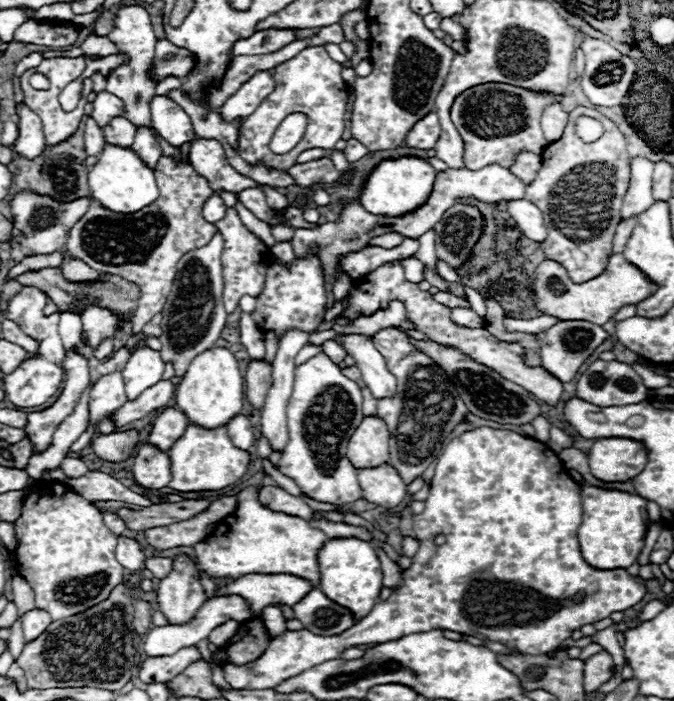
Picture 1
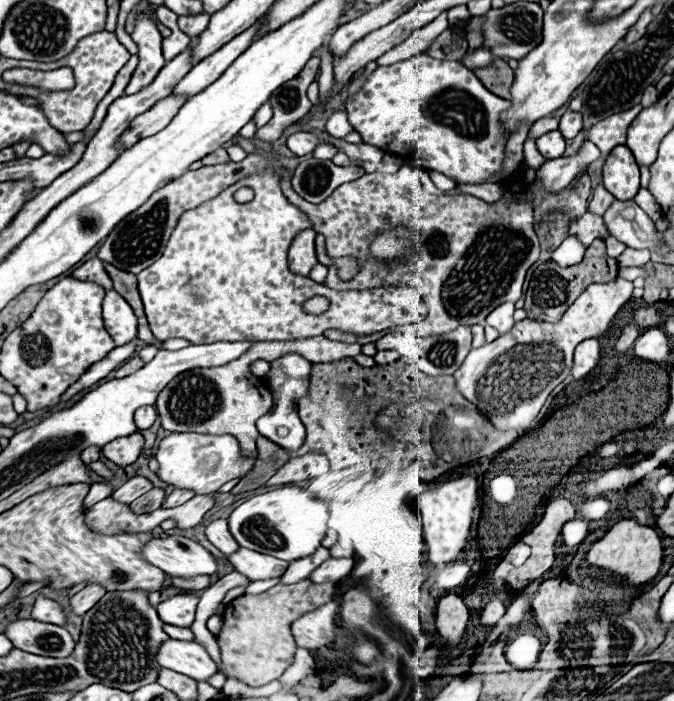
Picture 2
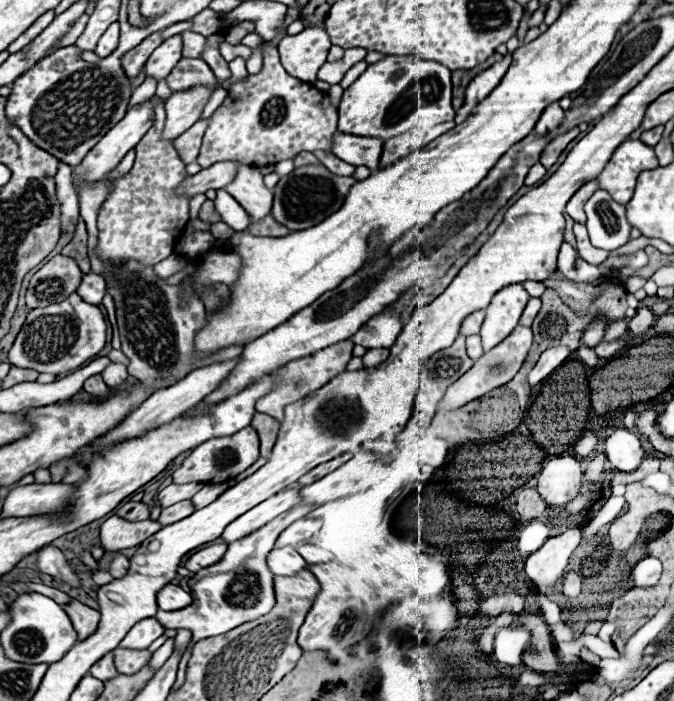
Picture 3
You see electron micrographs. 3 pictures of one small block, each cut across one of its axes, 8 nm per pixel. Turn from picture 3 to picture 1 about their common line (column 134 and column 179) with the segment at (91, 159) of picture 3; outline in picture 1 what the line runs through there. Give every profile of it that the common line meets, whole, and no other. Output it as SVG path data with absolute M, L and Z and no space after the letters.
M154 96L150 102L154 130L172 146L192 142L196 138L188 114L168 96Z

